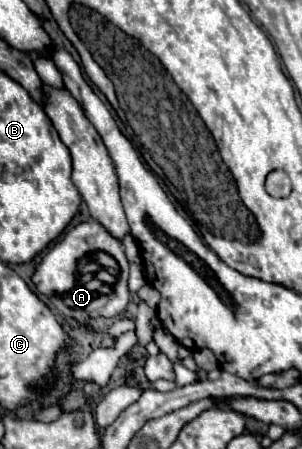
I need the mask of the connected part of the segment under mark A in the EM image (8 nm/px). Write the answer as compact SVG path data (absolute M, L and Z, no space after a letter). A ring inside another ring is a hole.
M88 220L82 222L78 226L74 226L70 232L66 232L66 236L62 238L62 242L56 242L48 254L42 258L40 266L36 268L32 282L36 284L36 288L52 300L52 304L56 306L56 310L62 316L70 316L78 322L88 322L92 318L114 318L124 314L126 306L128 306L128 298L130 298L130 290L128 290L128 260L124 256L124 248L122 244L112 238L98 222ZM96 252L106 252L110 254L118 266L120 266L120 274L116 276L114 284L106 284L102 280L96 278L94 270L88 268L84 274L80 274L80 260L86 258L86 254L96 254Z

